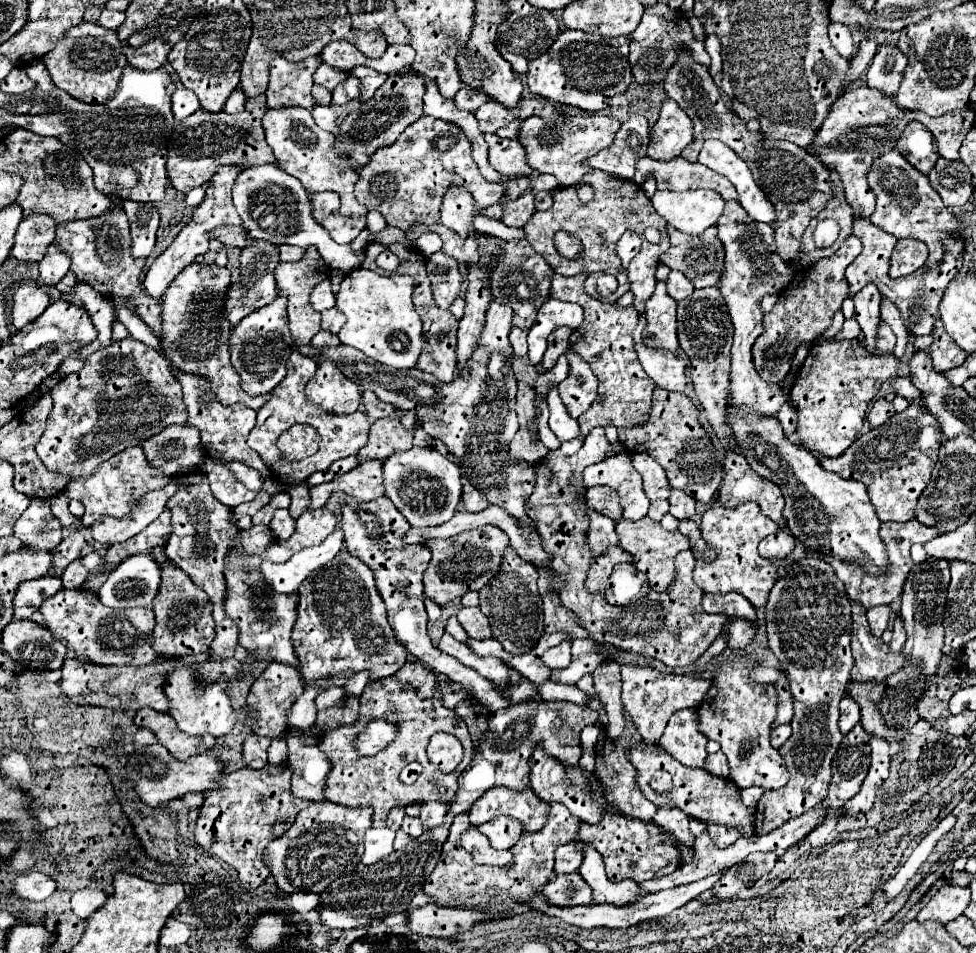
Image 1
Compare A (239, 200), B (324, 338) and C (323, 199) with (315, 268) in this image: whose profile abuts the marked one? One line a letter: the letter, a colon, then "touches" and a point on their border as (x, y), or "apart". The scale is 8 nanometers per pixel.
A: touches (320, 256)
B: touches (314, 335)
C: apart

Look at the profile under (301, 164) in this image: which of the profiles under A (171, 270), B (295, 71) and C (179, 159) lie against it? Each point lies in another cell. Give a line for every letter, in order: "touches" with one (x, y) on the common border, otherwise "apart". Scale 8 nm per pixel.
A: apart
B: touches (290, 107)
C: touches (271, 151)

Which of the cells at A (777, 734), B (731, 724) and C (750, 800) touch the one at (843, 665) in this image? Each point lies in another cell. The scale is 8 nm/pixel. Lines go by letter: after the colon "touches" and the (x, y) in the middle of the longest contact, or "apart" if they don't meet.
A: touches (788, 737)
B: touches (787, 771)
C: touches (758, 799)

